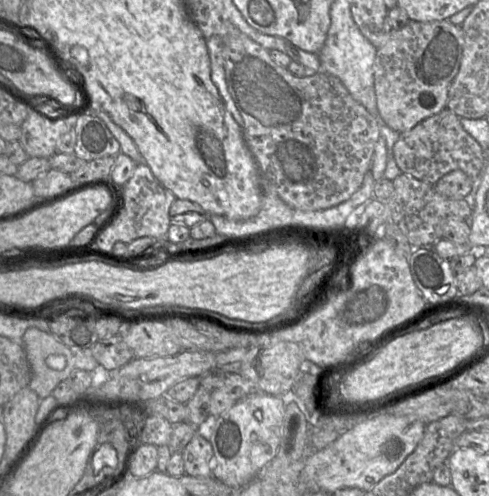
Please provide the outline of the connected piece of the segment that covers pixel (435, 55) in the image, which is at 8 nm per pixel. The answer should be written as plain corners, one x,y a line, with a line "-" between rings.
448,19
419,22
410,20
403,28
392,30
377,49
374,62
374,89
377,107
384,123
397,132
405,132
446,108
449,87
457,75
463,54
463,31

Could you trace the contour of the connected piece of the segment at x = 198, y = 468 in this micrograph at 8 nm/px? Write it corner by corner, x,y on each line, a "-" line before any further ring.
196,433
182,451
185,474
193,477
212,476
214,453
210,442

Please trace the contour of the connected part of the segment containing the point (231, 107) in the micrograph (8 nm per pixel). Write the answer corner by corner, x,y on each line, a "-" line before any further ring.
217,37
207,38
206,44
210,58
211,80
217,87
227,110
231,113
236,123
242,128
244,125
244,120
238,111
227,87
224,59
222,57
221,46
219,46

